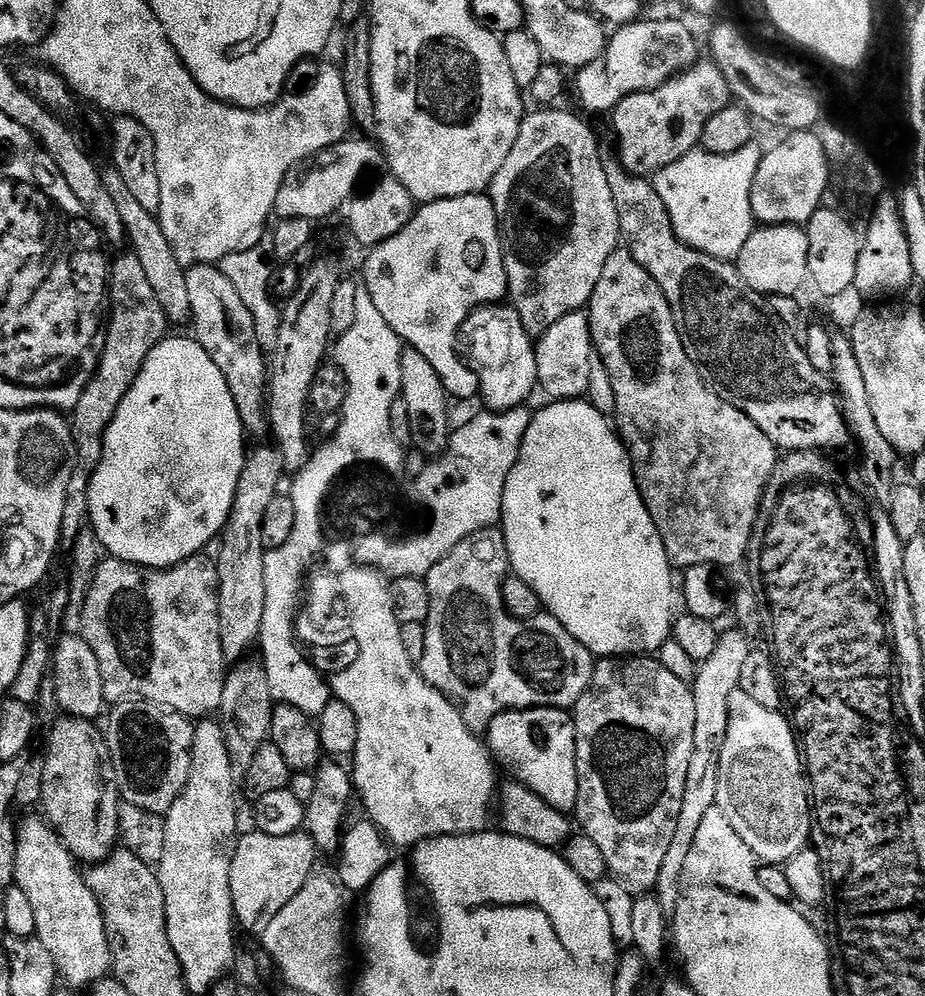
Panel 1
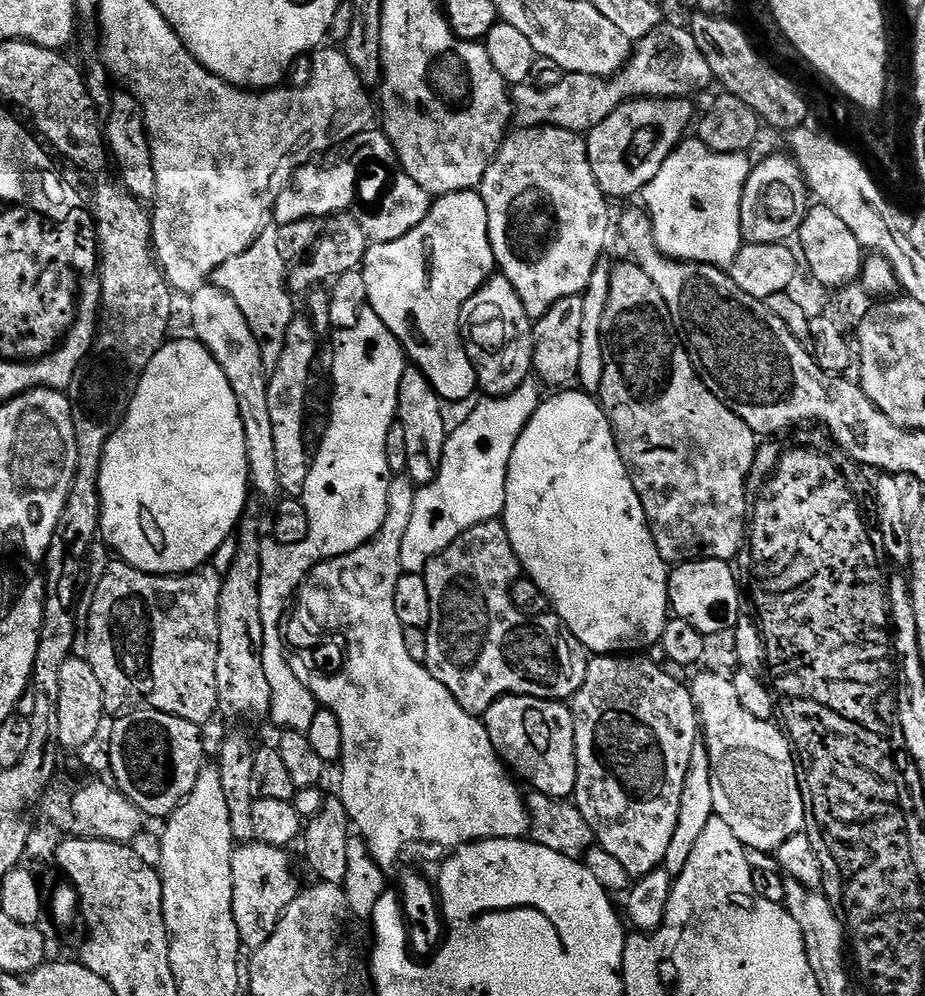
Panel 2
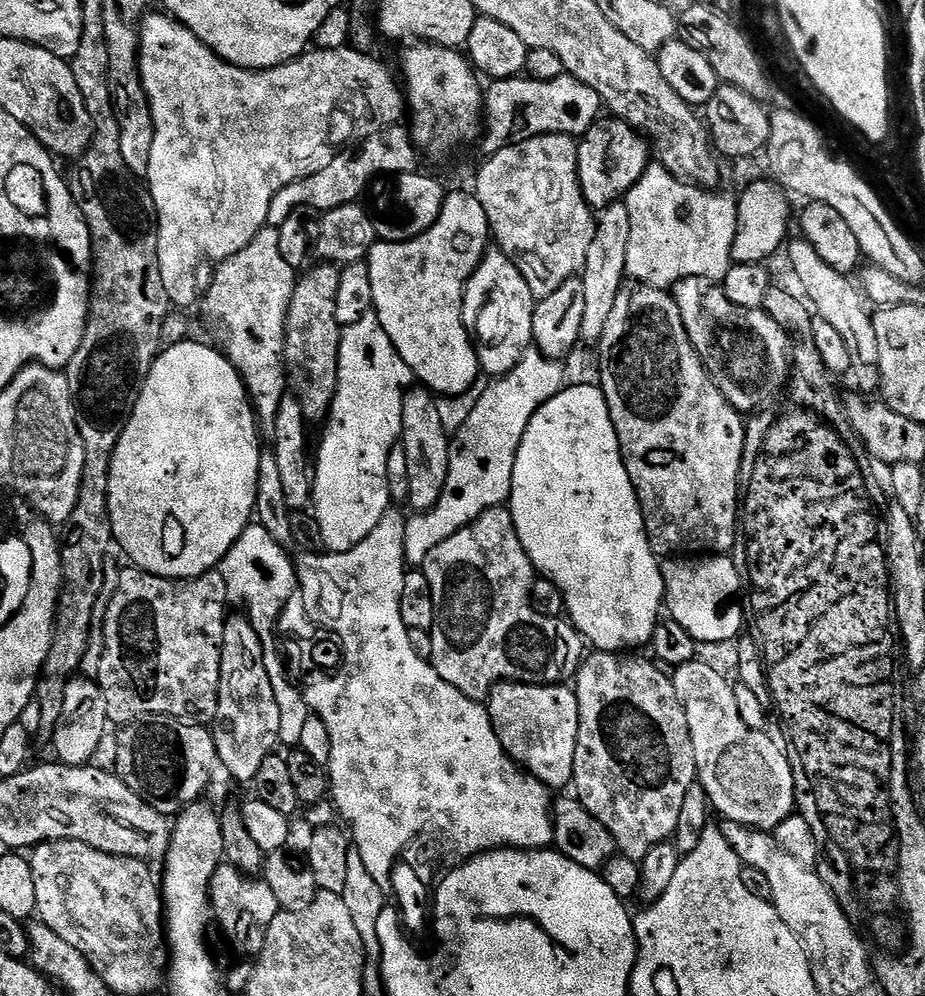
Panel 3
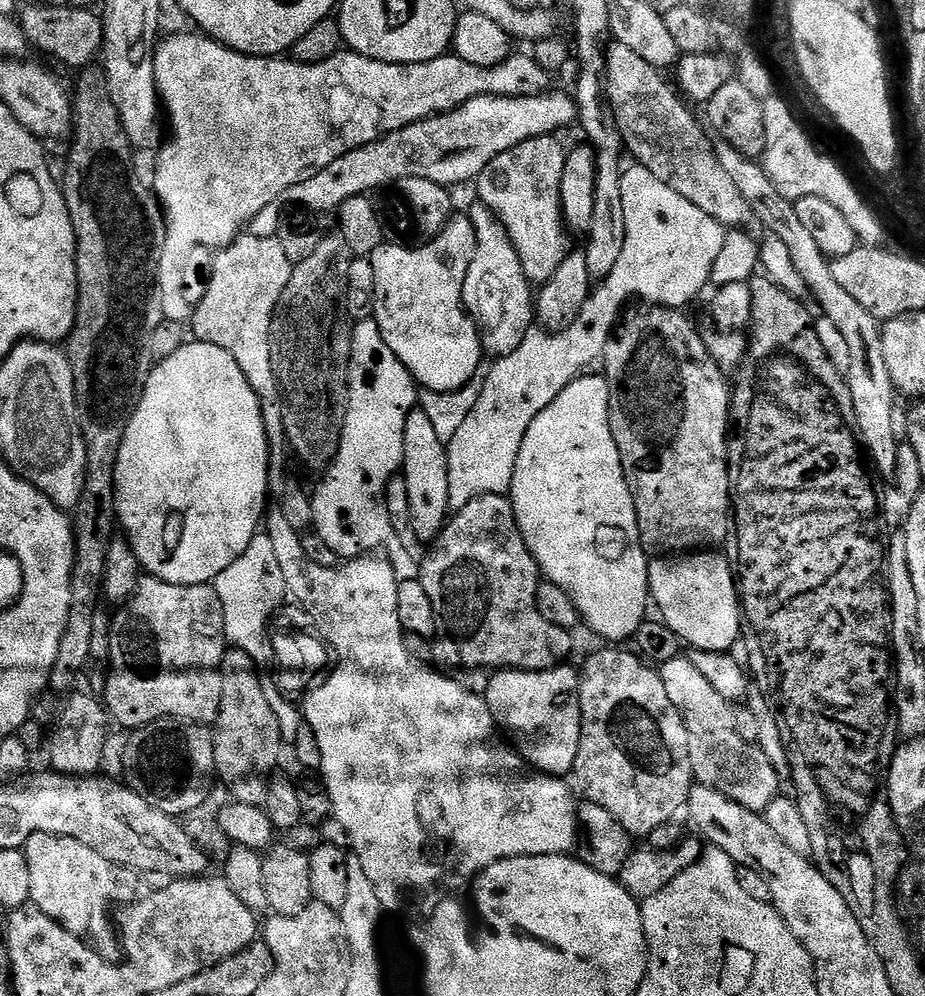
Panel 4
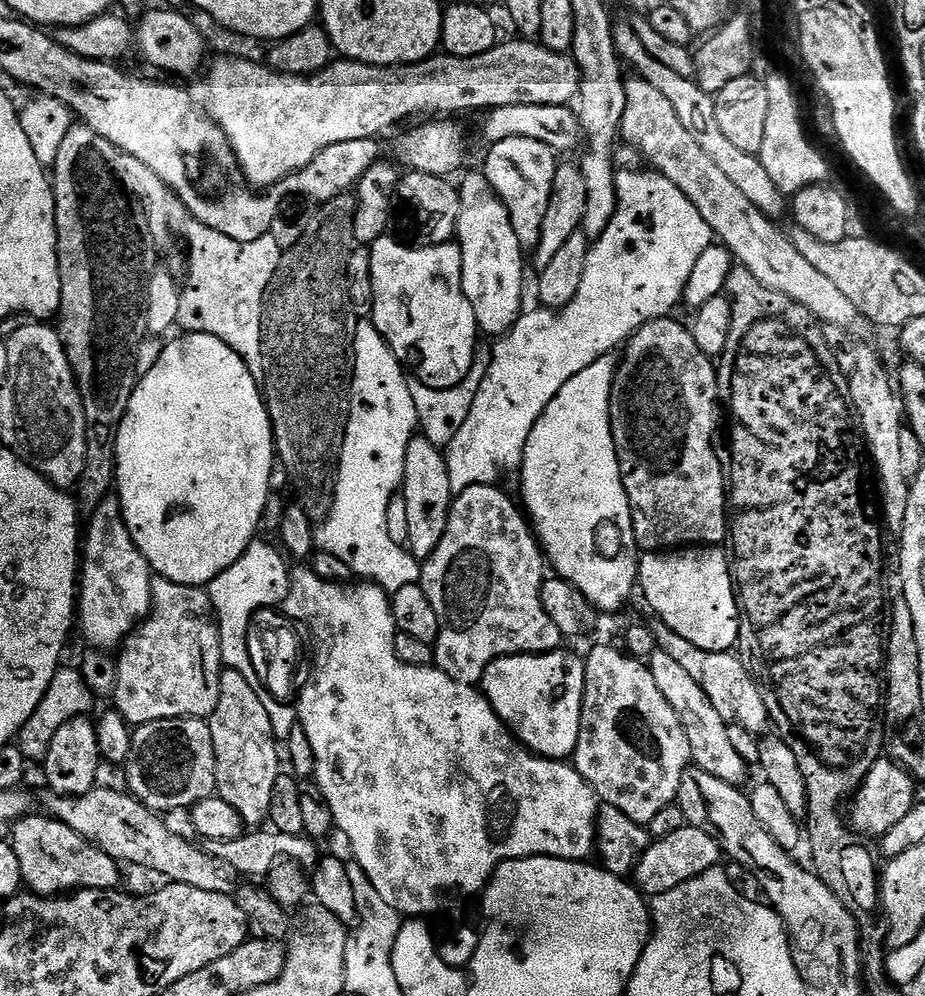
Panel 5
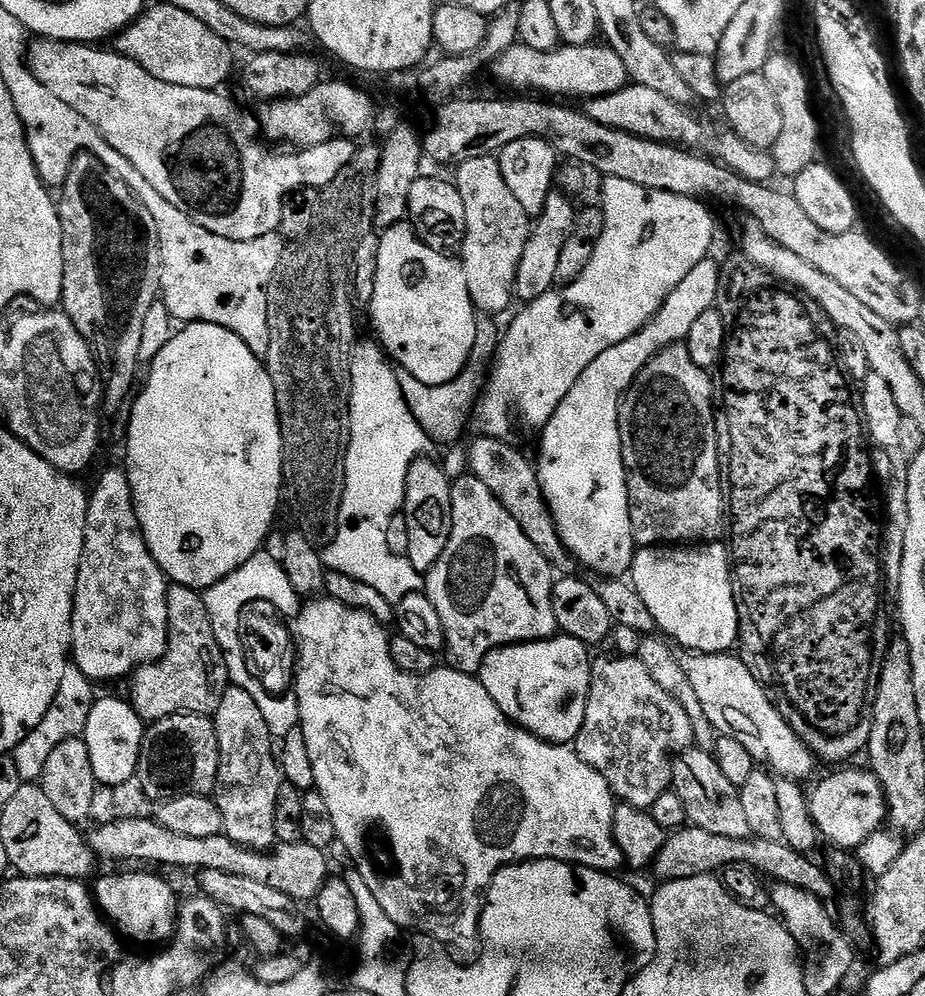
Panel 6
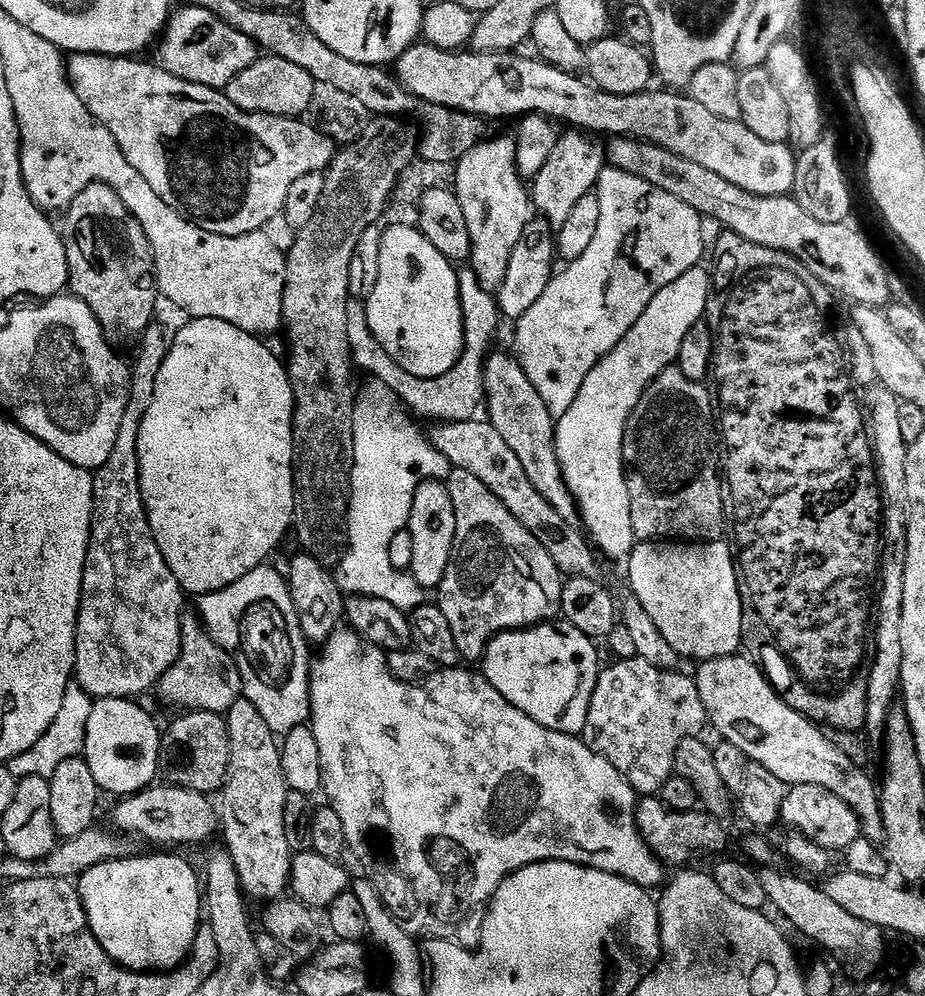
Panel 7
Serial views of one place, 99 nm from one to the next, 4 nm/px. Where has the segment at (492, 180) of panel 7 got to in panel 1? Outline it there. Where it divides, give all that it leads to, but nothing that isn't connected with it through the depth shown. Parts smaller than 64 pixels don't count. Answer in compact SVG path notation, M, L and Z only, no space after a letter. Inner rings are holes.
M507 303L485 304L482 308L475 308L466 318L458 333L459 343L462 345L462 356L466 361L471 375L476 377L478 385L478 396L483 400L483 407L489 412L513 411L521 406L527 405L532 391L537 391L536 375L536 346L533 337L522 326L522 318L518 318L516 309Z

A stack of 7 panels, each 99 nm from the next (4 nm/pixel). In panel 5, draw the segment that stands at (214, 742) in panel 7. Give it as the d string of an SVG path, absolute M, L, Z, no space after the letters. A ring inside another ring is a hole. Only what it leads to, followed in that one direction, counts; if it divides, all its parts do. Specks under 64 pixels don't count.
M185 718L139 725L132 734L132 752L126 761L127 768L127 791L153 812L165 814L171 808L191 809L197 803L198 795L188 787L195 780L211 781L216 774L216 751L208 720Z

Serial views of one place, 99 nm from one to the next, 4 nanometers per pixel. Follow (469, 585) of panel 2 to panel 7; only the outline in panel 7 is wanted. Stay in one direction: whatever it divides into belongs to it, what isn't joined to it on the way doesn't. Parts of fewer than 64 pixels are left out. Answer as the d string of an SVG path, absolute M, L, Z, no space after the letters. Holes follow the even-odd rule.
M453 468L446 483L456 511L456 533L450 562L438 589L438 606L442 614L446 614L446 622L450 622L450 630L460 653L480 654L498 632L511 632L513 628L530 628L534 624L545 623L549 619L548 611L551 608L553 611L554 604L553 601L552 604L548 601L547 590L532 577L532 568L528 565L527 558L516 549L512 539L515 538L517 529L508 528L509 514L500 499L478 478L474 478L474 474L461 468Z

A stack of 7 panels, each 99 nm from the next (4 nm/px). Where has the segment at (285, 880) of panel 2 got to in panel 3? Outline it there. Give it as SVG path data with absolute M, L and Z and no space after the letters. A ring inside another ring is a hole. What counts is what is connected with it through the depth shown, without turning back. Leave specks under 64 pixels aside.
M221 862L212 878L211 886L208 887L215 923L224 931L224 936L232 943L233 950L241 952L244 955L241 957L244 958L256 958L260 955L267 928L282 911L282 904L276 897L275 890L260 879L240 872L234 865Z

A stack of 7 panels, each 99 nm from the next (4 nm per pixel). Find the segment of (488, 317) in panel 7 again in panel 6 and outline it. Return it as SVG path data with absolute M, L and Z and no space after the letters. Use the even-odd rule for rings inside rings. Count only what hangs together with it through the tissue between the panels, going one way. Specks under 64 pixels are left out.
M480 318L476 322L476 344L472 348L472 357L469 358L467 366L450 382L442 386L419 385L420 404L412 404L412 413L416 415L416 420L422 426L422 430L427 434L429 441L440 444L452 444L464 432L464 427L468 424L468 419L472 416L472 411L477 411L478 401L482 396L482 389L486 384L486 373L493 360L489 358L488 352L496 355L496 349L502 339L501 329L496 329L496 324L492 318Z

